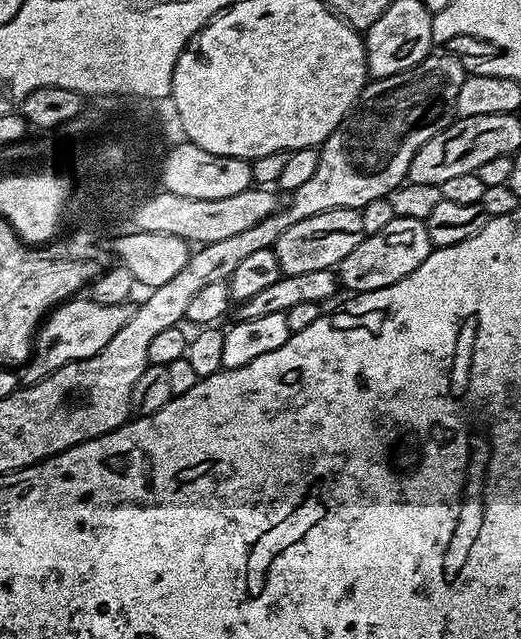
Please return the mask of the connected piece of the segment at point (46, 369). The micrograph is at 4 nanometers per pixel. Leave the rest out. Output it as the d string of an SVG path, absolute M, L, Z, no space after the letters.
M70 298L55 305L38 326L29 359L18 369L20 381L24 385L36 384L49 378L49 374L61 370L61 366L93 358L105 350L105 346L109 346L110 340L117 335L117 330L129 322L132 311L130 303L101 306L89 298Z

